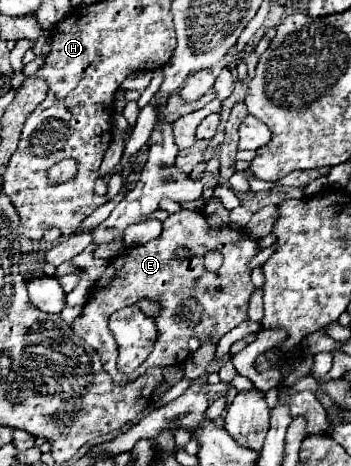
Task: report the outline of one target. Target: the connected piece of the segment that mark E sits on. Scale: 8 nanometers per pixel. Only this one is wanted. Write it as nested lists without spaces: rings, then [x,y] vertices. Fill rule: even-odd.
[[[180,211],[176,215],[170,215],[164,221],[164,231],[160,237],[148,241],[146,245],[128,247],[124,249],[124,253],[120,253],[114,261],[108,263],[106,271],[98,279],[94,295],[84,305],[80,317],[72,323],[72,329],[78,337],[82,337],[98,351],[104,371],[110,373],[110,377],[120,385],[134,381],[150,367],[168,367],[174,363],[182,363],[190,355],[188,339],[192,335],[196,335],[200,341],[220,341],[224,333],[246,321],[248,299],[254,291],[248,263],[258,251],[258,241],[250,239],[244,231],[238,233],[230,227],[224,227],[222,231],[210,229],[206,225],[204,213],[200,211]],[[178,247],[190,249],[190,265],[172,261],[172,253]],[[218,247],[222,247],[224,265],[216,273],[212,273],[204,267],[204,255],[210,249]],[[142,297],[148,297],[162,305],[162,313],[156,317],[158,339],[148,359],[134,373],[122,375],[116,369],[118,345],[110,329],[106,331],[108,317],[122,307],[134,305]]]

